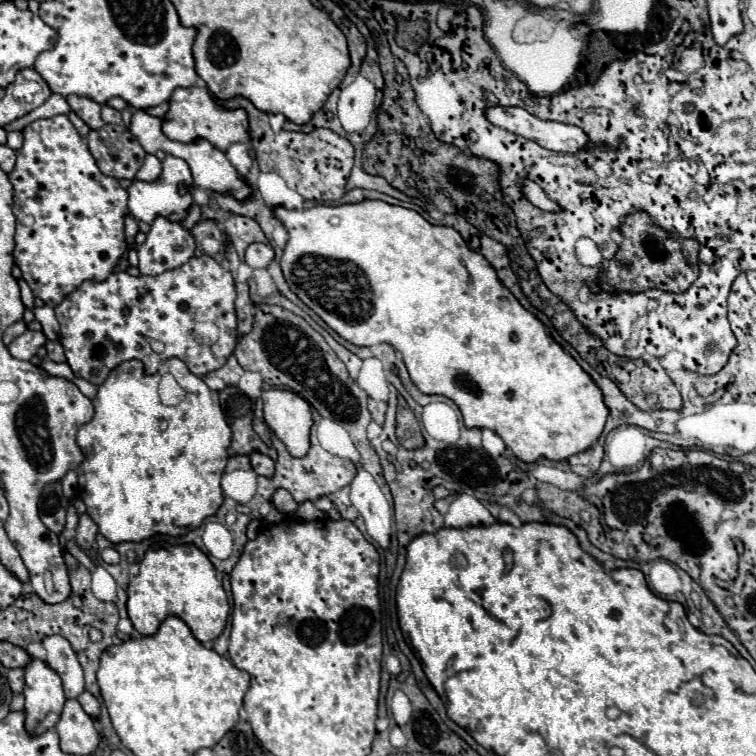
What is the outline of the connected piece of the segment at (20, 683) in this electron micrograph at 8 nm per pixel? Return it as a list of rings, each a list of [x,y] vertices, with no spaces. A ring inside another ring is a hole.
[[[10,669],[8,671],[8,683],[14,693],[20,693],[24,689],[24,671],[22,669]]]

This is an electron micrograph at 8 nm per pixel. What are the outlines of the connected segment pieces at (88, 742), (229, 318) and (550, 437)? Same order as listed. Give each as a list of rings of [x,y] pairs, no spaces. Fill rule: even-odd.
[[[68,699],[56,723],[60,733],[60,749],[72,755],[92,755],[98,749],[98,731],[92,717],[76,699]]]
[[[208,255],[192,257],[182,267],[164,271],[156,277],[132,277],[124,271],[112,273],[104,281],[84,281],[74,293],[56,305],[60,343],[64,345],[74,375],[92,385],[102,385],[108,373],[128,359],[140,359],[146,373],[152,375],[166,359],[178,357],[194,375],[202,377],[220,369],[236,347],[238,331],[234,299],[236,291],[232,273]],[[202,321],[220,327],[220,337],[214,345],[196,343],[192,331],[194,325]],[[150,337],[156,337],[166,345],[162,353],[152,351],[148,343]]]
[[[360,201],[354,205],[316,205],[316,207],[302,209],[302,211],[288,211],[284,207],[276,207],[274,215],[284,223],[284,227],[288,229],[288,235],[290,235],[286,249],[284,249],[284,255],[282,255],[282,271],[284,271],[284,277],[286,277],[286,283],[290,285],[290,289],[318,317],[322,317],[342,339],[346,339],[354,345],[390,343],[396,351],[400,351],[400,355],[408,367],[412,383],[422,393],[428,393],[428,395],[434,393],[434,395],[444,395],[444,397],[452,399],[458,405],[466,427],[492,429],[494,433],[498,433],[502,437],[506,447],[510,447],[514,451],[514,455],[524,463],[532,463],[538,457],[546,457],[550,461],[562,461],[562,459],[566,461],[568,457],[572,457],[576,453],[588,451],[598,441],[598,437],[604,429],[606,417],[610,413],[610,409],[604,403],[604,395],[602,395],[600,387],[576,363],[576,359],[570,353],[566,353],[546,333],[546,327],[542,325],[542,321],[536,315],[532,315],[530,311],[526,311],[520,305],[520,301],[510,293],[510,289],[506,289],[498,281],[494,267],[484,259],[484,255],[472,251],[456,229],[430,225],[416,211],[388,205],[384,201]]]

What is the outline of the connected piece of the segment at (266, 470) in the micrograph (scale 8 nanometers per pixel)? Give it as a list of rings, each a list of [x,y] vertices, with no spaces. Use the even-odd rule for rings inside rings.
[[[254,451],[254,453],[250,455],[250,463],[252,463],[252,469],[254,469],[258,475],[270,477],[270,475],[274,473],[274,461],[272,461],[268,455],[264,455],[264,453]]]

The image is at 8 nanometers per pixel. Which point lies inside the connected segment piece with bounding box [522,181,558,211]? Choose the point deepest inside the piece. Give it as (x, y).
(534, 193)

